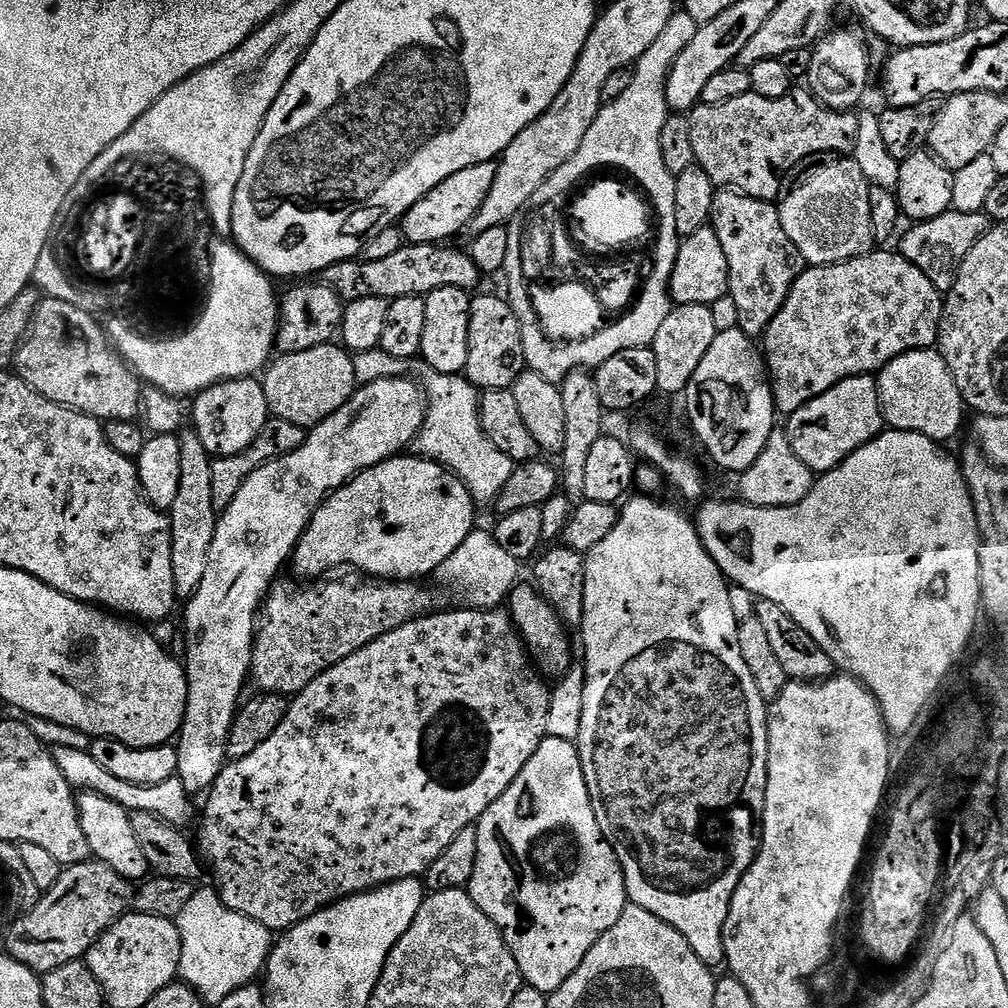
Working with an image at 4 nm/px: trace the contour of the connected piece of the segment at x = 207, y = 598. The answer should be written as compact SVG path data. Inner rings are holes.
M385 378L357 387L350 399L330 418L316 425L305 435L302 446L285 452L263 464L234 494L230 506L219 513L216 529L206 558L206 570L195 594L184 608L184 684L186 699L182 704L182 719L174 747L178 756L176 776L189 794L207 793L226 763L226 742L230 726L242 703L244 683L250 680L252 641L258 627L258 611L268 595L280 567L293 559L296 546L317 508L339 488L367 468L383 460L401 455L413 443L424 420L422 396L401 378Z

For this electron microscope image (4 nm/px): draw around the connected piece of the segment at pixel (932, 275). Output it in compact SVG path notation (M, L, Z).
M949 210L938 214L938 218L922 220L911 225L912 229L900 240L899 255L905 256L933 285L947 285L950 277L970 254L976 243L988 233L990 221L983 212L958 212Z

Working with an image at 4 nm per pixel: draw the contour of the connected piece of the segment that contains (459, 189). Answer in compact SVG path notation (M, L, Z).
M479 164L470 166L466 170L458 170L458 174L450 174L446 182L434 186L430 194L426 194L399 221L398 227L401 237L408 244L440 244L448 242L451 236L456 235L463 227L466 228L476 216L494 184L496 164Z

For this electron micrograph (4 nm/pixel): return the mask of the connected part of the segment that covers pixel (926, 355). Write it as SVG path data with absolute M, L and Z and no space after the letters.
M913 350L895 356L880 369L875 377L880 414L889 429L922 434L931 440L943 442L959 430L966 408L939 351L924 351Z

